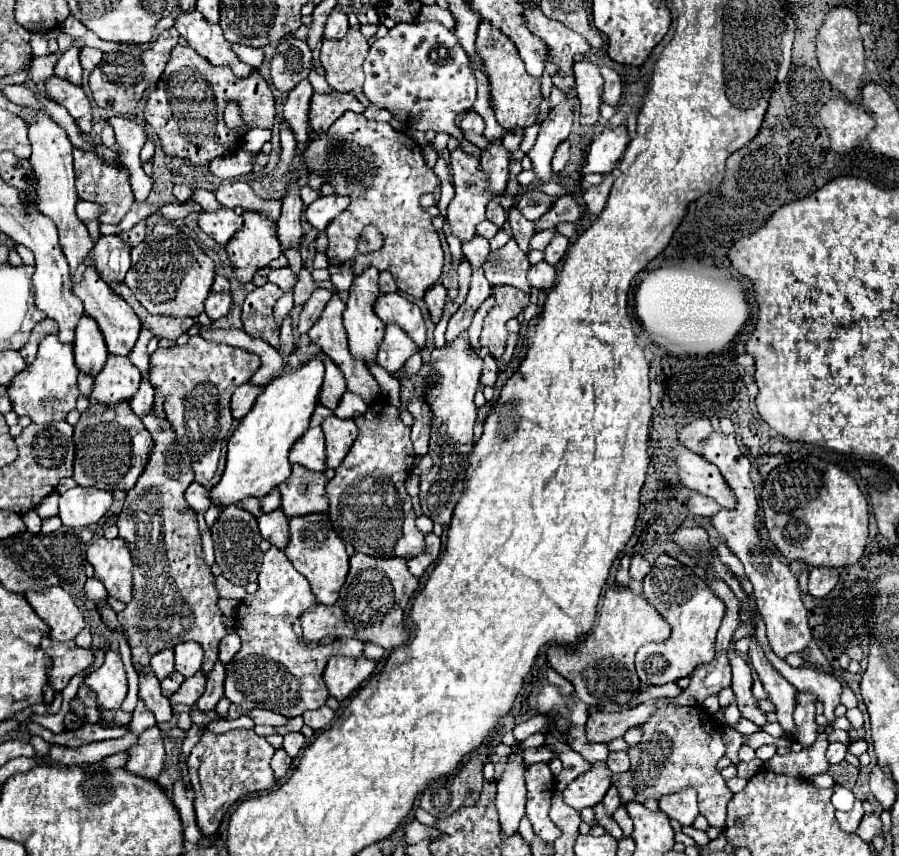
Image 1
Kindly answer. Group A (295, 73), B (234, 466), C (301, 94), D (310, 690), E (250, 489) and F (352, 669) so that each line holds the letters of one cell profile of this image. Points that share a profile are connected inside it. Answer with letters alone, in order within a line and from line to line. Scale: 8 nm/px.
A
B E
C
D
F

